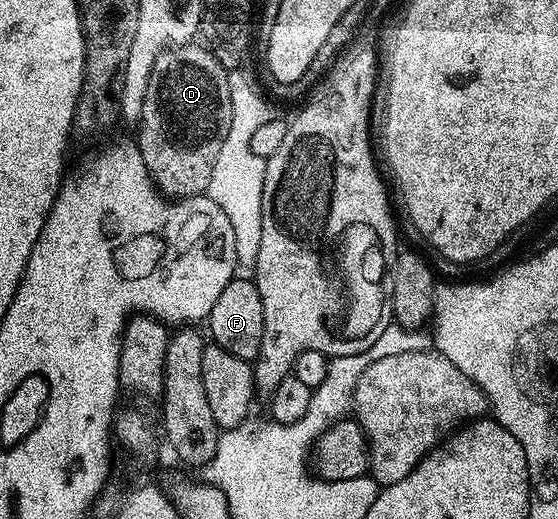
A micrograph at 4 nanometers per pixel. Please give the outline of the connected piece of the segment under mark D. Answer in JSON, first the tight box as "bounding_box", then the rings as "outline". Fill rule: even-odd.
{"bounding_box":[134,42,232,201],"outline":[[[185,42],[167,48],[162,54],[158,54],[158,60],[154,62],[154,70],[150,70],[150,82],[146,86],[146,98],[142,102],[142,114],[138,121],[140,133],[134,137],[134,140],[142,154],[142,162],[146,162],[146,170],[152,175],[152,181],[169,198],[184,201],[187,196],[203,196],[210,186],[210,174],[214,171],[218,150],[222,150],[222,142],[226,142],[226,130],[230,130],[230,122],[232,121],[232,103],[230,102],[232,84],[230,79],[228,80],[227,70],[220,64],[223,64],[221,57],[214,55],[211,48],[200,42]]]}

